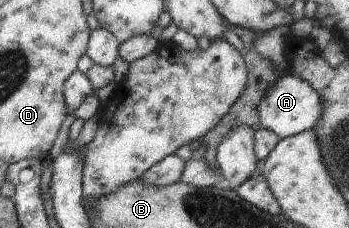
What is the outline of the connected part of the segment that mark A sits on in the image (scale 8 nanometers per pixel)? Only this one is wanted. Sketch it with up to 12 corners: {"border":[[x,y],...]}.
{"border":[[294,74],[257,106],[279,139],[310,130],[323,111],[318,93]]}

